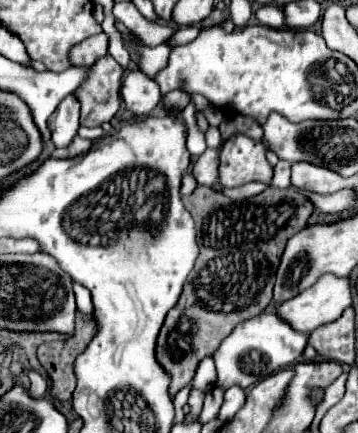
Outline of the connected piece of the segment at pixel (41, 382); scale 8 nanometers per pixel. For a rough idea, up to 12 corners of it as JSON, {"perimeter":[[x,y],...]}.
{"perimeter":[[28,372],[32,398],[42,398],[48,390],[46,380],[36,372]]}

